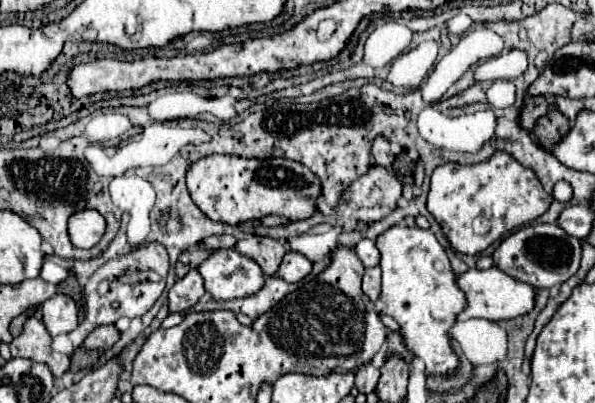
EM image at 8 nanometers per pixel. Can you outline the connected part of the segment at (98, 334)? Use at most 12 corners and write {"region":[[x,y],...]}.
{"region":[[115,326],[95,328],[83,342],[87,350],[107,350],[119,340]]}

